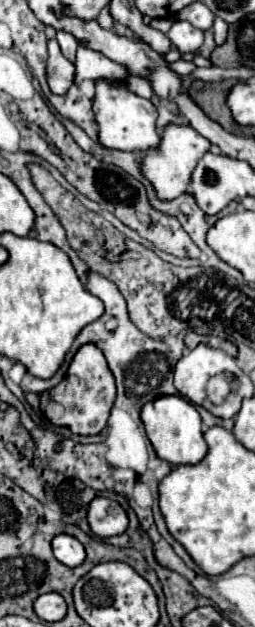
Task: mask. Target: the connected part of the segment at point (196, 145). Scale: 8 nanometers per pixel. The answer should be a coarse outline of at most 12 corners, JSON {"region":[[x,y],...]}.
{"region":[[168,125],[142,171],[160,199],[186,193],[210,141]]}

